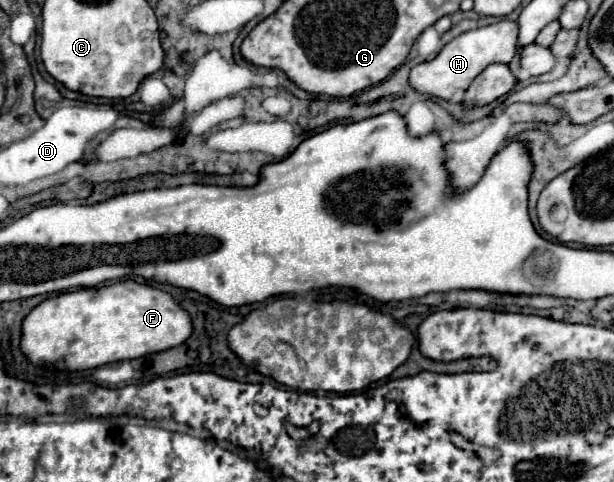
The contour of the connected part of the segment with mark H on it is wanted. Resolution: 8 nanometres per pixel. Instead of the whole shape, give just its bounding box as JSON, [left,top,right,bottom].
[410,21,518,99]

